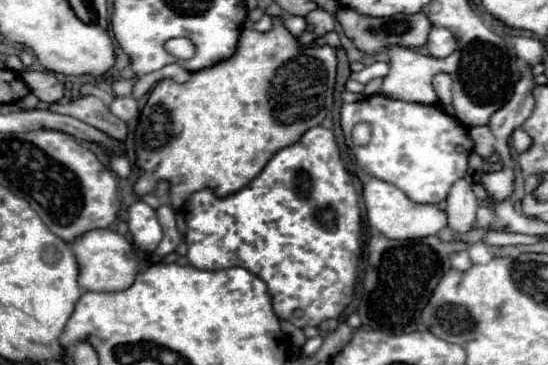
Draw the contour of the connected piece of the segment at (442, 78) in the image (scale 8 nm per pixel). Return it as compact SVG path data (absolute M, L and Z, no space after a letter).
M439 72L433 78L433 86L435 86L435 92L437 92L439 100L443 104L451 104L451 76L447 72Z

